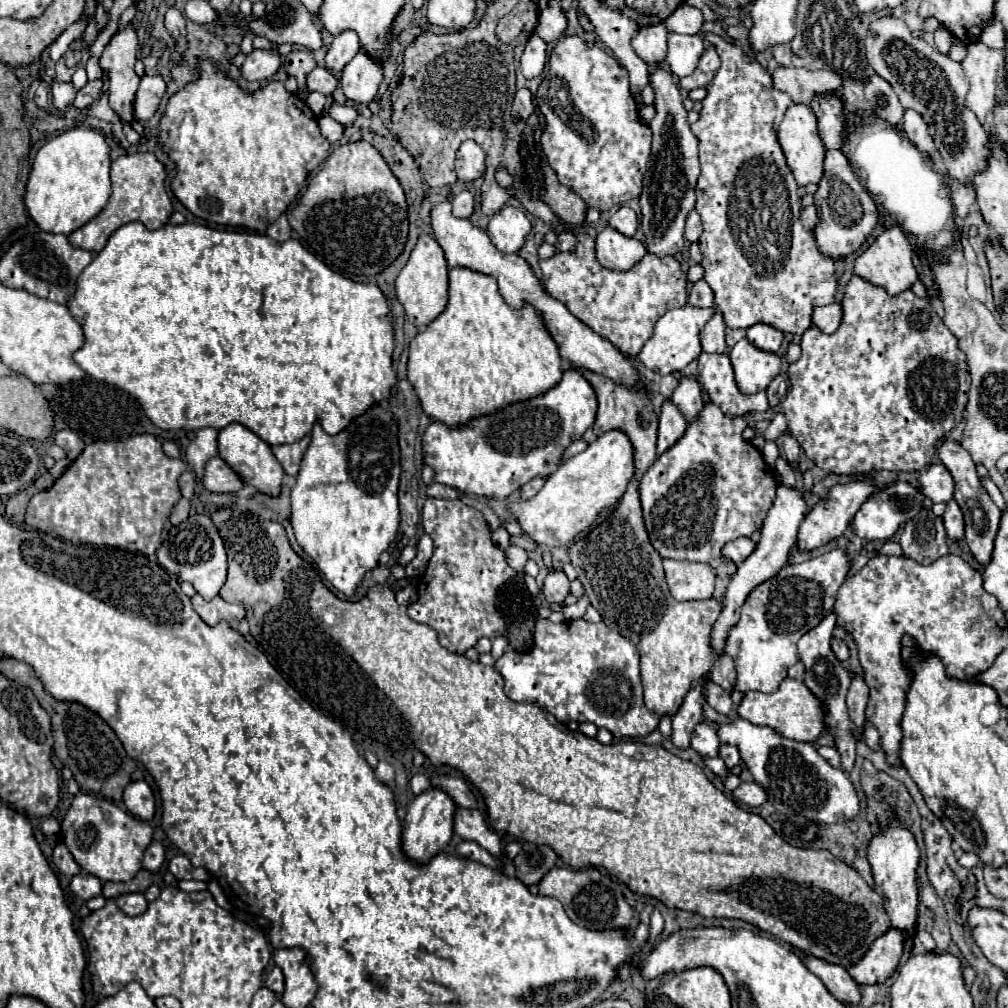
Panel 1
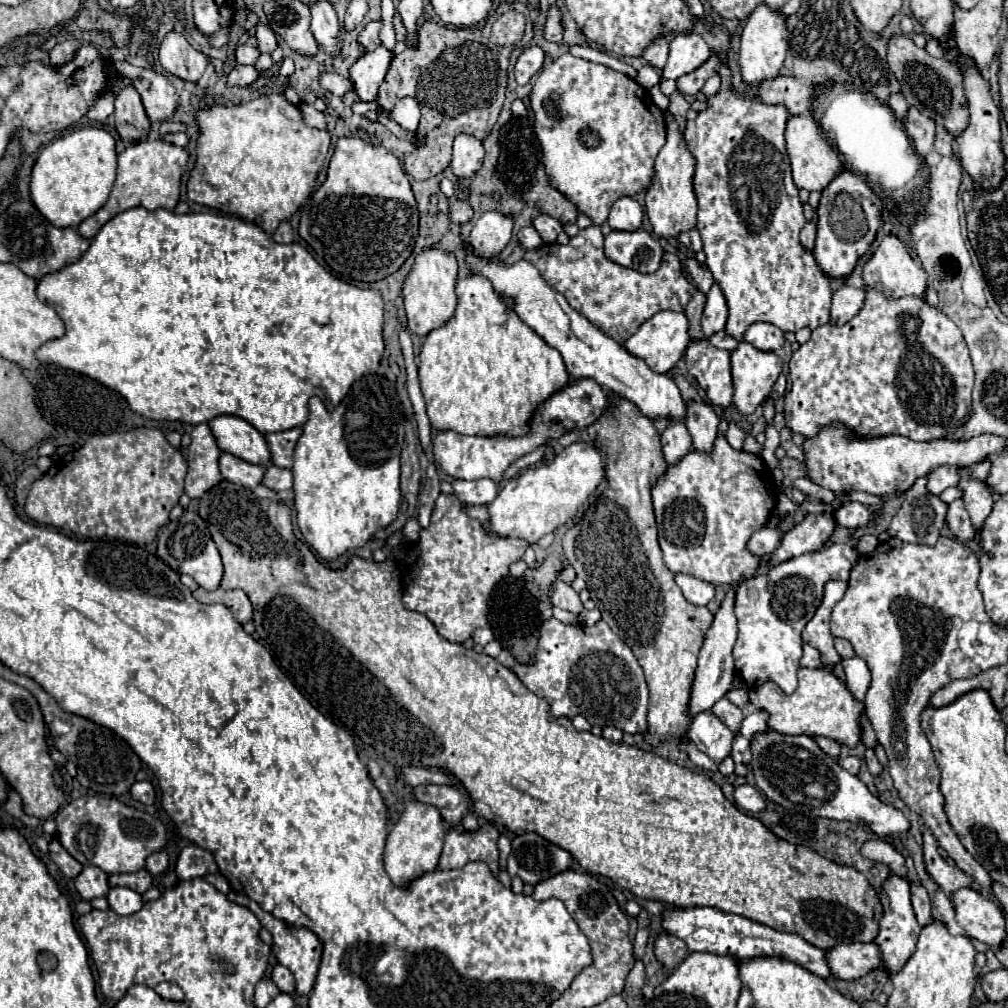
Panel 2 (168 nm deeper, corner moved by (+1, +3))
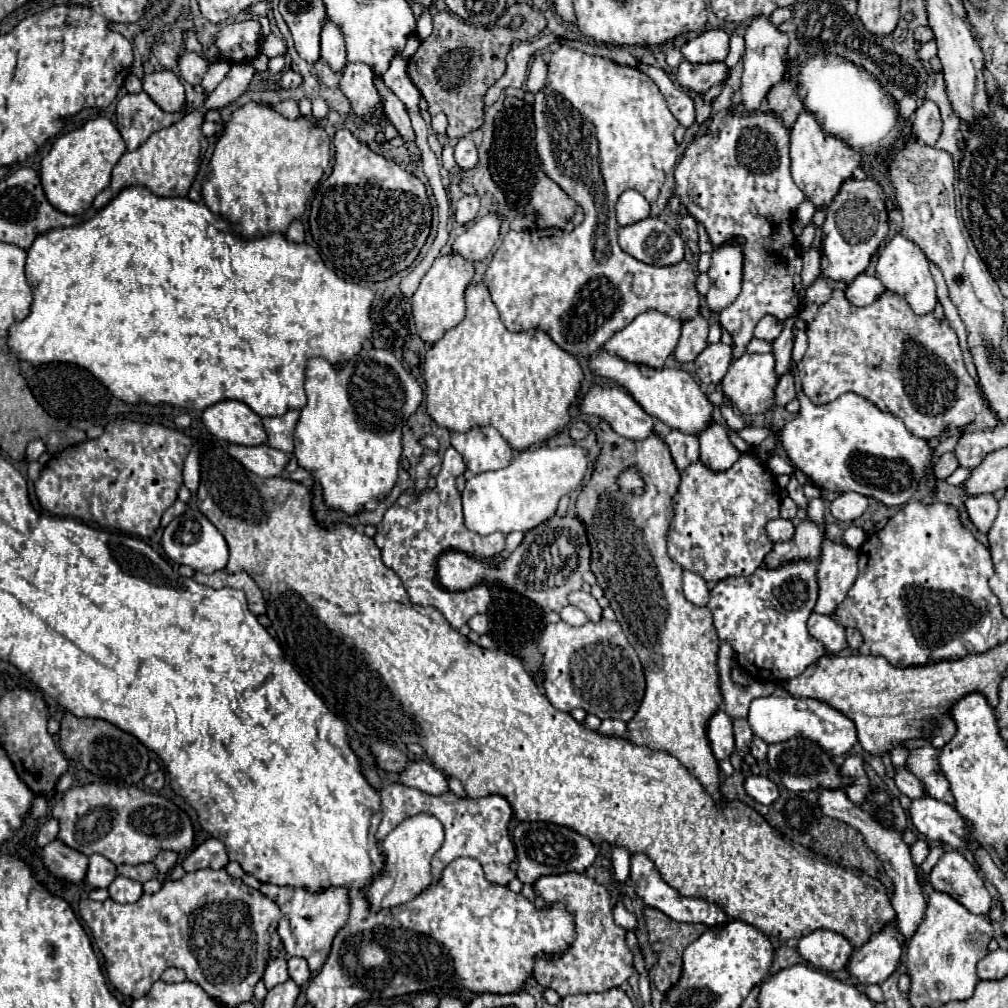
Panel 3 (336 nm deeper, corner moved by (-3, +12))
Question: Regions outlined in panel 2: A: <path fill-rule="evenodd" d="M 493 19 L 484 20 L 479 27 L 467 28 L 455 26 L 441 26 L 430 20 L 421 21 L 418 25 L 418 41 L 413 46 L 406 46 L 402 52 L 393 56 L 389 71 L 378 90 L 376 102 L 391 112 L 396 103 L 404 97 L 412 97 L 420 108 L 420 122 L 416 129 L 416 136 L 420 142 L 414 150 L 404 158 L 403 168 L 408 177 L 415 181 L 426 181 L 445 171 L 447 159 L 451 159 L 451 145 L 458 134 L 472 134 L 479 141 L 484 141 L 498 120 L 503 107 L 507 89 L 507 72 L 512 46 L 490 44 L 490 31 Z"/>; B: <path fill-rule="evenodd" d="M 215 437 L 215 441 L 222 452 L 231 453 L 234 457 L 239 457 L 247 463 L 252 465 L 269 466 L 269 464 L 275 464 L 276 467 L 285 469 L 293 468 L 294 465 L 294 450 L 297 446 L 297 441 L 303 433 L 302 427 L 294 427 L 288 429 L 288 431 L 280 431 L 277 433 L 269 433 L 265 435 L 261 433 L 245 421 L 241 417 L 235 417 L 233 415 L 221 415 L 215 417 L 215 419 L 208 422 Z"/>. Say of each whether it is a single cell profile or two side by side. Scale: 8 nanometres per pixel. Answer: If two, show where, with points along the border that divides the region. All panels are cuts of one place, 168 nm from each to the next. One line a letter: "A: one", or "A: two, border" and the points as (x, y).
A: one
B: two, border (265, 435), (264, 440), (268, 446), (272, 463)

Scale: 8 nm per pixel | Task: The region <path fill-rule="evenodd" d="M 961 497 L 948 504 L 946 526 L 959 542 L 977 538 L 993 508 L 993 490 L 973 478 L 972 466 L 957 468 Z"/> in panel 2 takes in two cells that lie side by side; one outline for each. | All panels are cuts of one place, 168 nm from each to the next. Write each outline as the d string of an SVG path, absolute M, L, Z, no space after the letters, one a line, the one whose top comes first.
M972 466L959 467L957 471L959 481L956 487L961 491L960 498L970 515L971 524L974 524L976 534L979 534L993 508L993 490L986 481L973 478Z
M961 498L948 504L946 526L950 529L952 537L958 539L959 542L965 543L977 538L974 524L971 524L970 515Z

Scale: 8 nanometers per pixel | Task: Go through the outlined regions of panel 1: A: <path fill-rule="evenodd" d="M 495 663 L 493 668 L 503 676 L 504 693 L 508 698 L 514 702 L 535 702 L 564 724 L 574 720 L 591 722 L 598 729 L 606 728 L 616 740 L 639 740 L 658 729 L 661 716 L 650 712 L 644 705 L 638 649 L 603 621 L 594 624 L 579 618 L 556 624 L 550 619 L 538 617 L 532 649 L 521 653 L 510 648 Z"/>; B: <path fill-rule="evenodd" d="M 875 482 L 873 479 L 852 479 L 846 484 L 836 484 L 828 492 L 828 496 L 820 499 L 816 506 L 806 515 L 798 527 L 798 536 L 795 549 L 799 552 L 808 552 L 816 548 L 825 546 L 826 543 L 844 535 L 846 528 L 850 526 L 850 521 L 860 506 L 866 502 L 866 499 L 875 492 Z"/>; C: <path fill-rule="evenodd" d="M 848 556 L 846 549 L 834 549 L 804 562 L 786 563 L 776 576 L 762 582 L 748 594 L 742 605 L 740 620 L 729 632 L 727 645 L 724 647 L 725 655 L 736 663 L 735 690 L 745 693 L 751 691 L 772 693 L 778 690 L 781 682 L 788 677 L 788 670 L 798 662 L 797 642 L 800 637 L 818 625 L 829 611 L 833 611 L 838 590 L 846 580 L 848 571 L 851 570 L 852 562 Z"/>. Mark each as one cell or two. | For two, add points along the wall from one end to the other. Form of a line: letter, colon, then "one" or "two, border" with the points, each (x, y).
A: one
B: one
C: one

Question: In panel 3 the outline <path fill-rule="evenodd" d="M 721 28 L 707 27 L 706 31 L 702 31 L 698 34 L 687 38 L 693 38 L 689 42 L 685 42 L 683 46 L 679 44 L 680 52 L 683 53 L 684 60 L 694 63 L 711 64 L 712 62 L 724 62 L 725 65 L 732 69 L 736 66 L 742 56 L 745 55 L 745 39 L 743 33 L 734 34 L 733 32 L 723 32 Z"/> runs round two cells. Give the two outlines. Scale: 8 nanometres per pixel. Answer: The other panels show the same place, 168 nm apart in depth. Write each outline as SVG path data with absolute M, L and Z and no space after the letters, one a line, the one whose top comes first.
M707 27L706 31L687 38L693 40L685 42L683 46L679 44L684 60L703 64L724 62L729 54L731 32L723 32L723 29Z
M734 31L730 35L730 49L727 59L724 60L725 65L732 69L736 66L742 56L745 55L745 39L743 33L734 34Z

